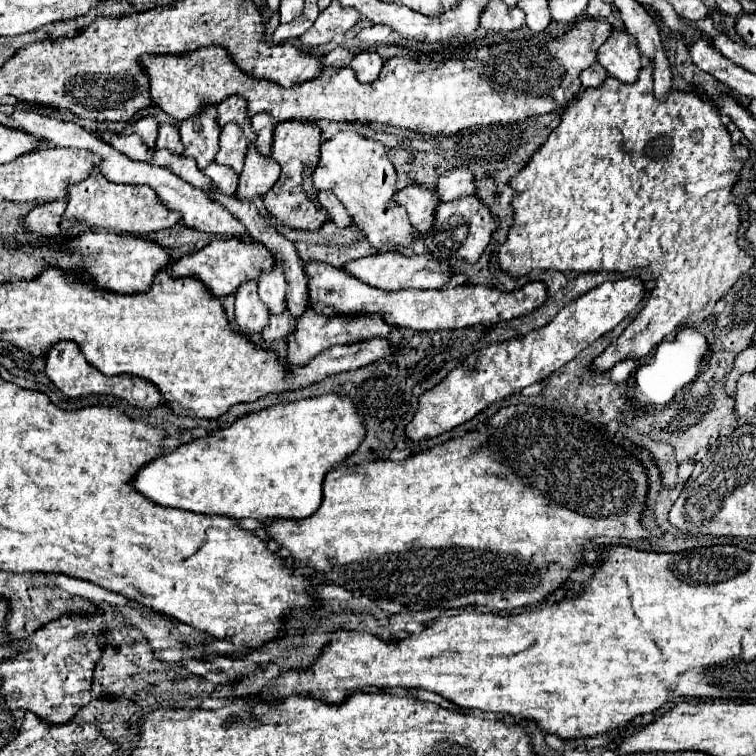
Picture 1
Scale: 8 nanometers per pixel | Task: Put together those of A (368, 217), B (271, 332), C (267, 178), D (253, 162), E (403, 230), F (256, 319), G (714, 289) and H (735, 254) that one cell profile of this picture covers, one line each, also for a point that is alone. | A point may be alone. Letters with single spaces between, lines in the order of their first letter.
A E
B
C D
F
G H

